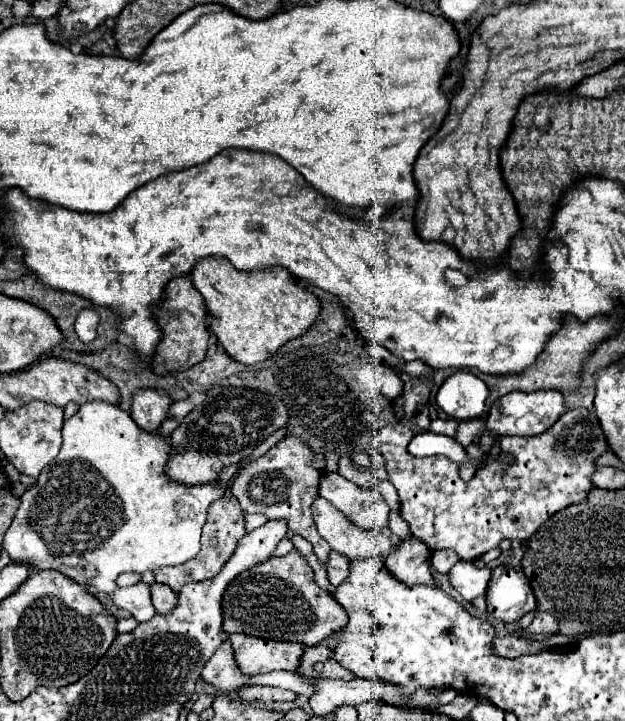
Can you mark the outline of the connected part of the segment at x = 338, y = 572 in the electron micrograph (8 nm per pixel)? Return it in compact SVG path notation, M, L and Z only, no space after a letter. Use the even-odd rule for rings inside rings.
M330 552L328 556L328 564L326 564L326 572L328 572L328 580L332 586L340 586L348 572L350 572L350 560L346 556L340 556L338 552Z

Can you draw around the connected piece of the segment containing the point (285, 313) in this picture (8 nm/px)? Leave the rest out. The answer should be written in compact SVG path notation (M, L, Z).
M208 256L190 270L192 284L202 292L210 314L210 330L224 350L242 364L258 364L292 338L302 336L320 314L318 298L306 288L294 284L286 268L262 268L242 272L226 258Z

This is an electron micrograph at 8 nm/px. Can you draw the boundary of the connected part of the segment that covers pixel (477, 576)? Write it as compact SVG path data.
M456 562L448 572L448 580L462 594L462 598L470 602L476 596L486 594L490 570L478 568L474 562Z

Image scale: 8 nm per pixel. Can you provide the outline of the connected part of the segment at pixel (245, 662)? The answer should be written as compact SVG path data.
M230 634L228 640L232 642L238 668L242 668L244 674L264 674L272 670L294 672L304 654L304 644L298 642L276 642L246 634Z

